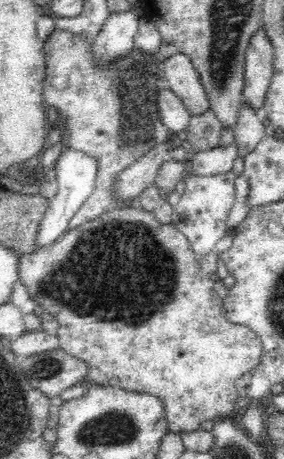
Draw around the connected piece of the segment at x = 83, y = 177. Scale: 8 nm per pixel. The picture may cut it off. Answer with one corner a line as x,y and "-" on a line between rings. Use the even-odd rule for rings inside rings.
66,147
55,163
55,174
57,177
58,193
48,203
46,213
40,219
38,225
37,249
46,249
55,243
59,235
67,231
72,216
80,209
80,206
91,196
95,188
95,179
98,171
97,161
84,152
76,151

